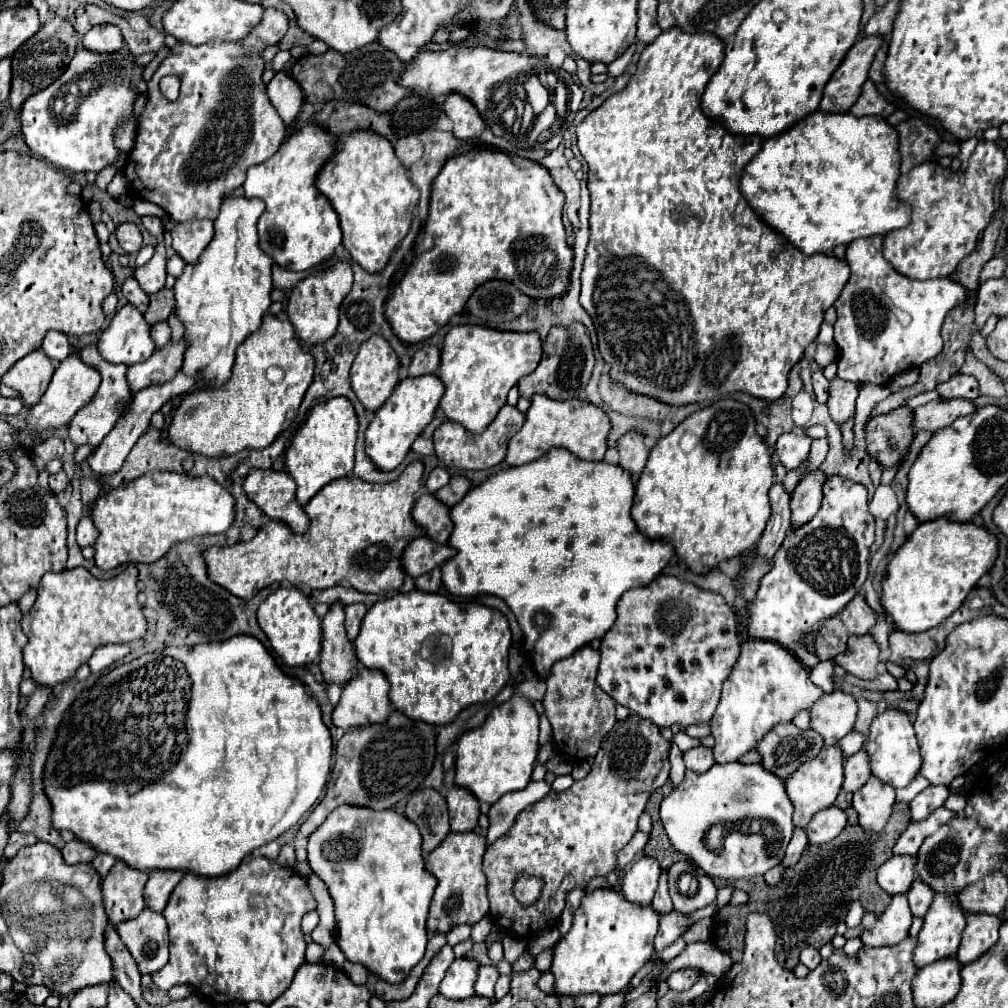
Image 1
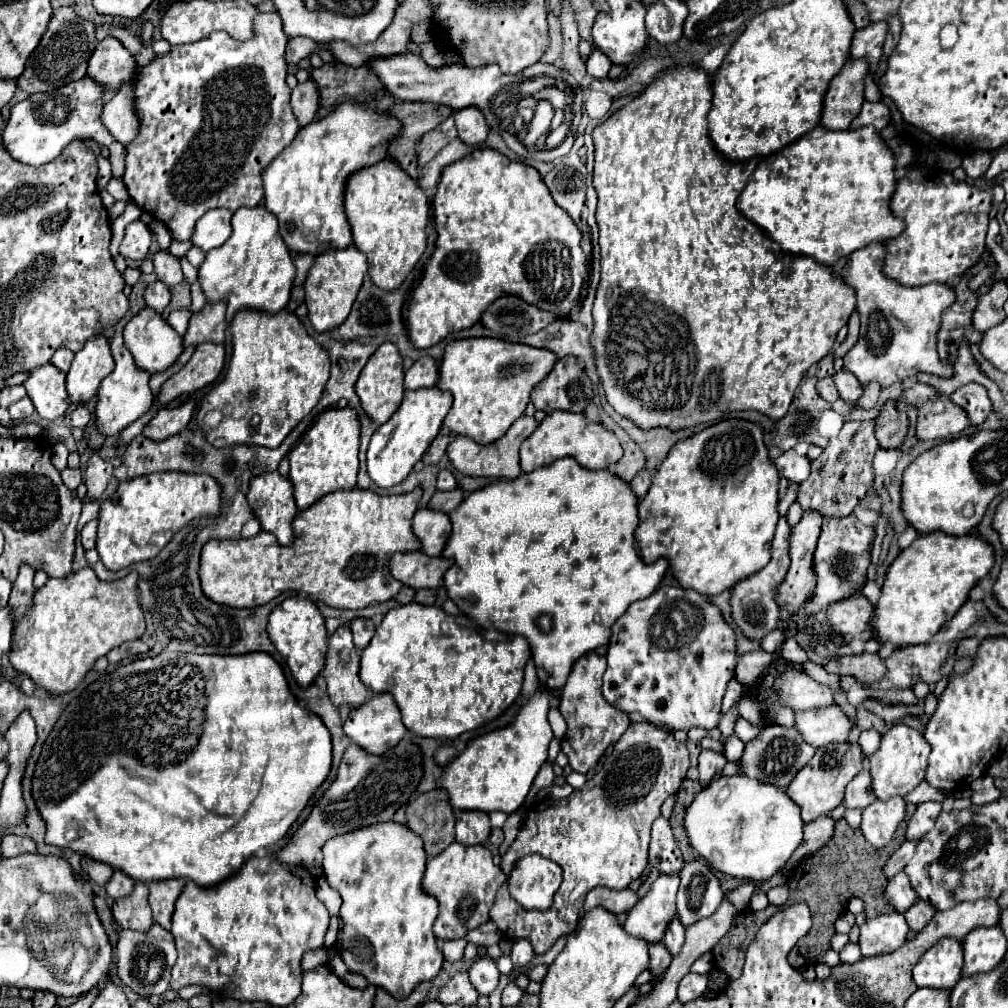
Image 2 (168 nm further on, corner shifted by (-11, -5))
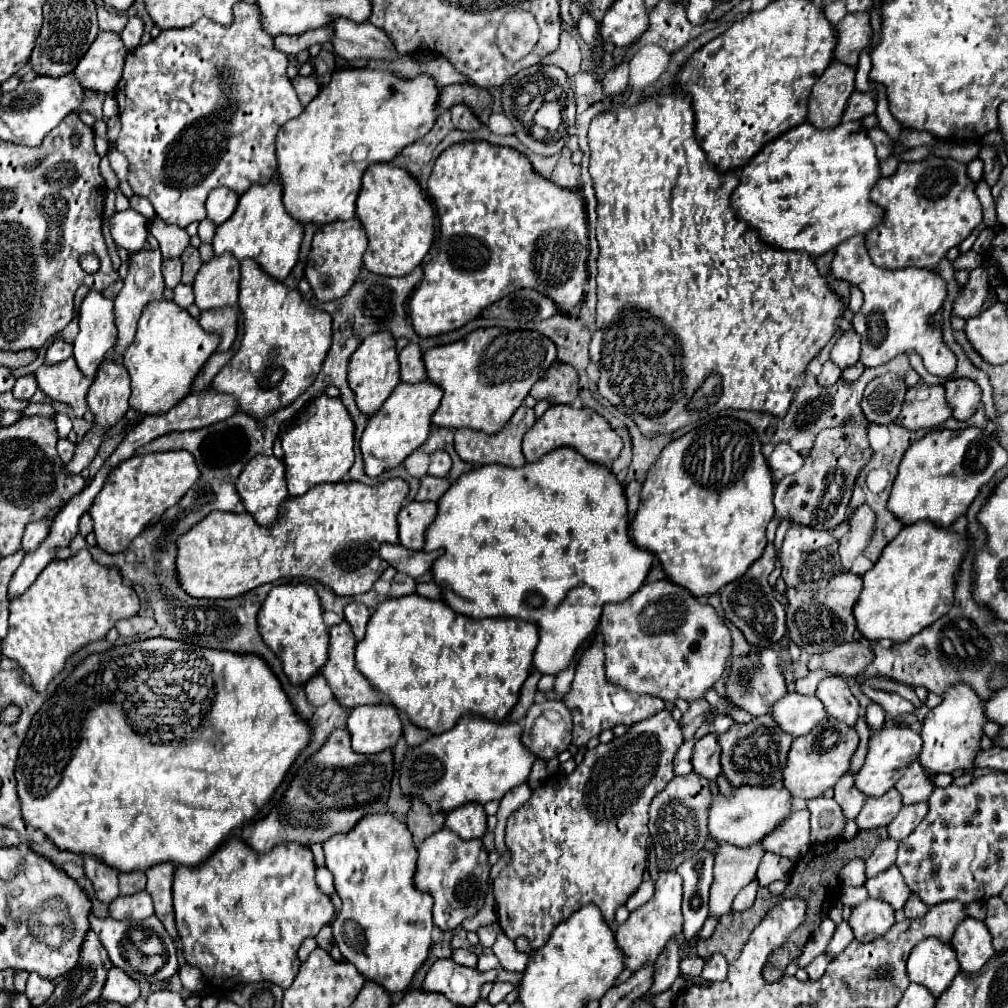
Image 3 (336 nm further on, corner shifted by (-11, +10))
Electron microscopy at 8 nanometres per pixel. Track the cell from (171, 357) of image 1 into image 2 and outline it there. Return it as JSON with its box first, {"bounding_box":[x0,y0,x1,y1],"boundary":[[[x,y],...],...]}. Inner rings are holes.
{"bounding_box":[184,304,226,346],"boundary":[[[204,304],[204,308],[192,314],[188,332],[184,336],[184,346],[202,342],[224,342],[226,332],[226,304]]]}

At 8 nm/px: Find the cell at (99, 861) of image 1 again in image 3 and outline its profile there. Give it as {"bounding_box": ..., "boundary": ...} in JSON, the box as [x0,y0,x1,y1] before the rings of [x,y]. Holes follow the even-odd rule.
{"bounding_box":[118,871,146,895],"boundary":[[[132,871],[132,873],[118,873],[120,877],[120,893],[132,895],[146,887],[146,875],[144,871]]]}

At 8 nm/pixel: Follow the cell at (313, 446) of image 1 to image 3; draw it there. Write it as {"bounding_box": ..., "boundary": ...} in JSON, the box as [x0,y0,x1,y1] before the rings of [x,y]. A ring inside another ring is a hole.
{"bounding_box":[282,395,354,497],"boundary":[[[318,395],[300,413],[294,425],[282,433],[286,483],[292,497],[304,495],[312,485],[338,483],[354,463],[354,421],[340,397]]]}

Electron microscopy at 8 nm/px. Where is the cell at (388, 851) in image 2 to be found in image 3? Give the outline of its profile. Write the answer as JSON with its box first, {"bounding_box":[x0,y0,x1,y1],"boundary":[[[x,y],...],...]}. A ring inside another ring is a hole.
{"bounding_box":[324,813,432,993],"boundary":[[[372,813],[362,817],[350,833],[334,835],[324,843],[326,867],[334,875],[336,893],[342,899],[342,911],[338,919],[332,923],[334,943],[340,947],[344,959],[352,963],[368,981],[376,981],[388,993],[404,991],[416,969],[426,961],[432,939],[432,895],[418,891],[414,885],[416,859],[418,851],[414,847],[412,833],[404,821],[400,821],[394,813]]]}

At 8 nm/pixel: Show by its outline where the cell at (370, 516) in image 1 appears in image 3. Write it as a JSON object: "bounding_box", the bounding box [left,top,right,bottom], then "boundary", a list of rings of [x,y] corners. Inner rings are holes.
{"bounding_box":[178,479,410,599],"boundary":[[[388,479],[380,485],[350,483],[320,483],[300,497],[288,497],[280,505],[278,523],[274,527],[262,527],[250,513],[222,513],[212,511],[204,517],[182,541],[178,541],[178,577],[186,593],[192,597],[230,599],[244,595],[264,583],[278,581],[282,577],[312,577],[330,587],[336,595],[362,595],[372,589],[380,575],[388,569],[378,549],[382,543],[398,543],[398,511],[406,499],[410,487],[404,479]]]}

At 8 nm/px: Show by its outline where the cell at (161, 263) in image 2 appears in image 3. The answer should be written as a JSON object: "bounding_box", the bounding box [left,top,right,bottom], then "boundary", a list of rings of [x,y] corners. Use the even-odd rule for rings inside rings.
{"bounding_box":[148,217,190,259],"boundary":[[[154,217],[148,221],[148,231],[160,243],[160,253],[164,259],[180,257],[182,251],[190,245],[190,237],[184,229],[174,229],[174,227],[162,223],[160,217]]]}

